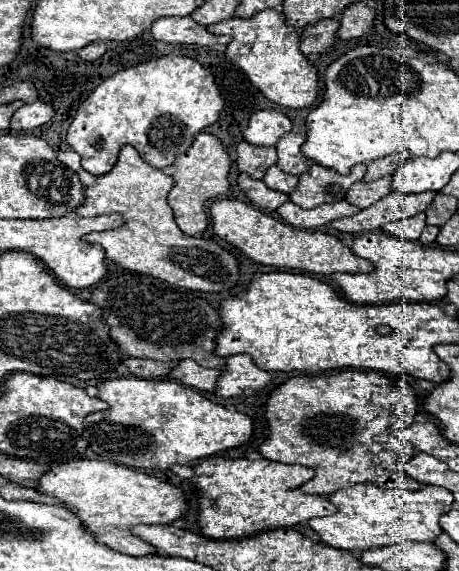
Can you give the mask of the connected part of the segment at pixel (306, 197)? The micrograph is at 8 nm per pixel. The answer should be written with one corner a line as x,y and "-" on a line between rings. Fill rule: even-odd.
313,164
309,172
299,176
299,186
289,194
289,198
301,208
313,208
327,202
343,200
349,186
361,180
365,170
365,164
355,164
347,176
339,176
335,174
335,170
327,170
319,164

